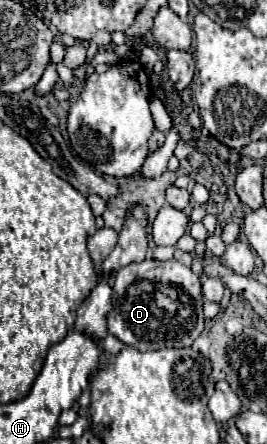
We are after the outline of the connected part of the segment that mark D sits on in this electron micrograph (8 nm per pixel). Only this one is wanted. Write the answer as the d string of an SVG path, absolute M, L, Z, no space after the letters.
M144 259L142 263L130 263L118 269L114 275L108 331L124 345L136 347L138 351L190 347L194 339L204 331L200 277L194 275L190 267L174 259Z

